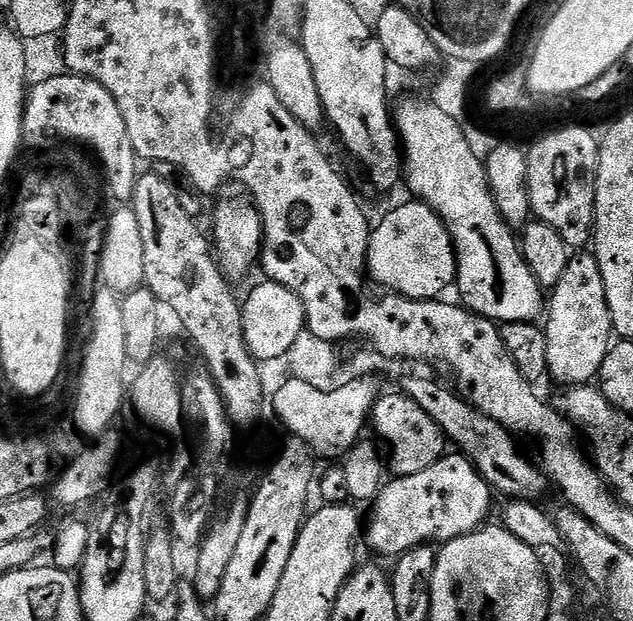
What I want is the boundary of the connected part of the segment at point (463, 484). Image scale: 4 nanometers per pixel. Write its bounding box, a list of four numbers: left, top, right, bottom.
[368,452,494,560]

